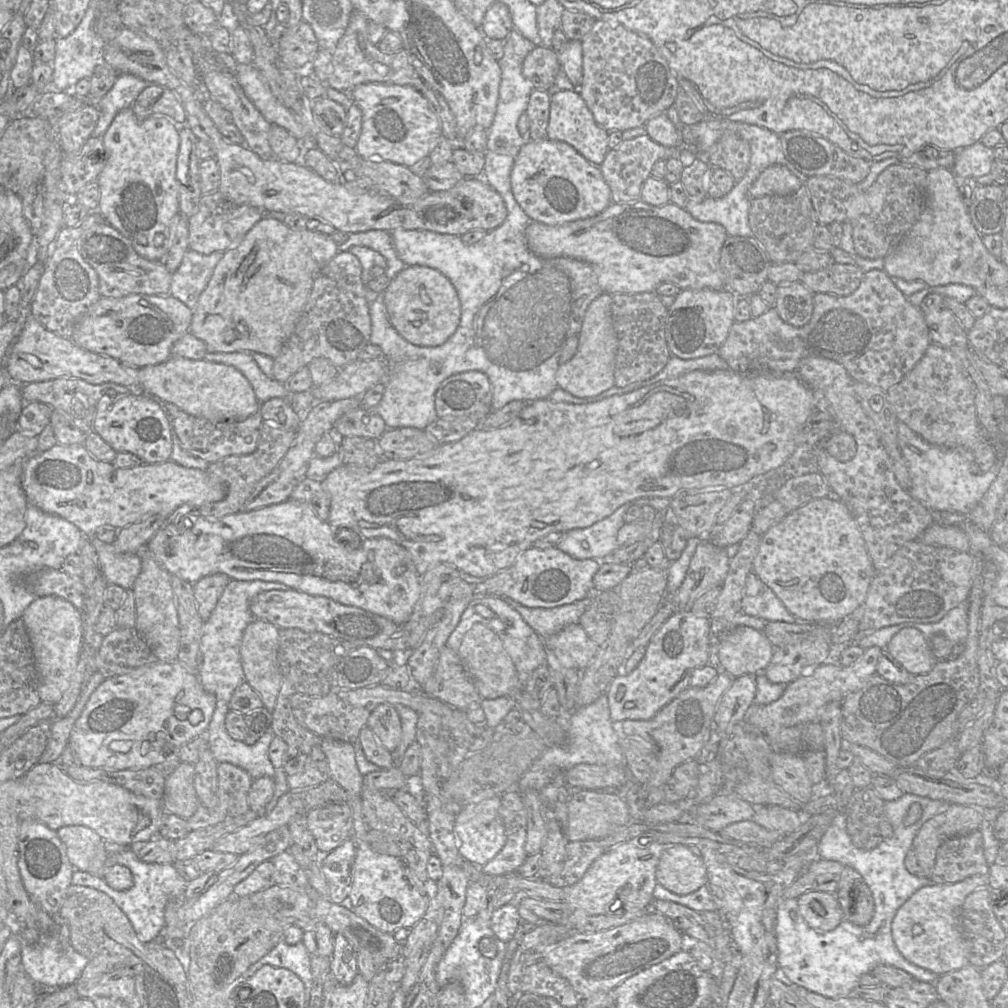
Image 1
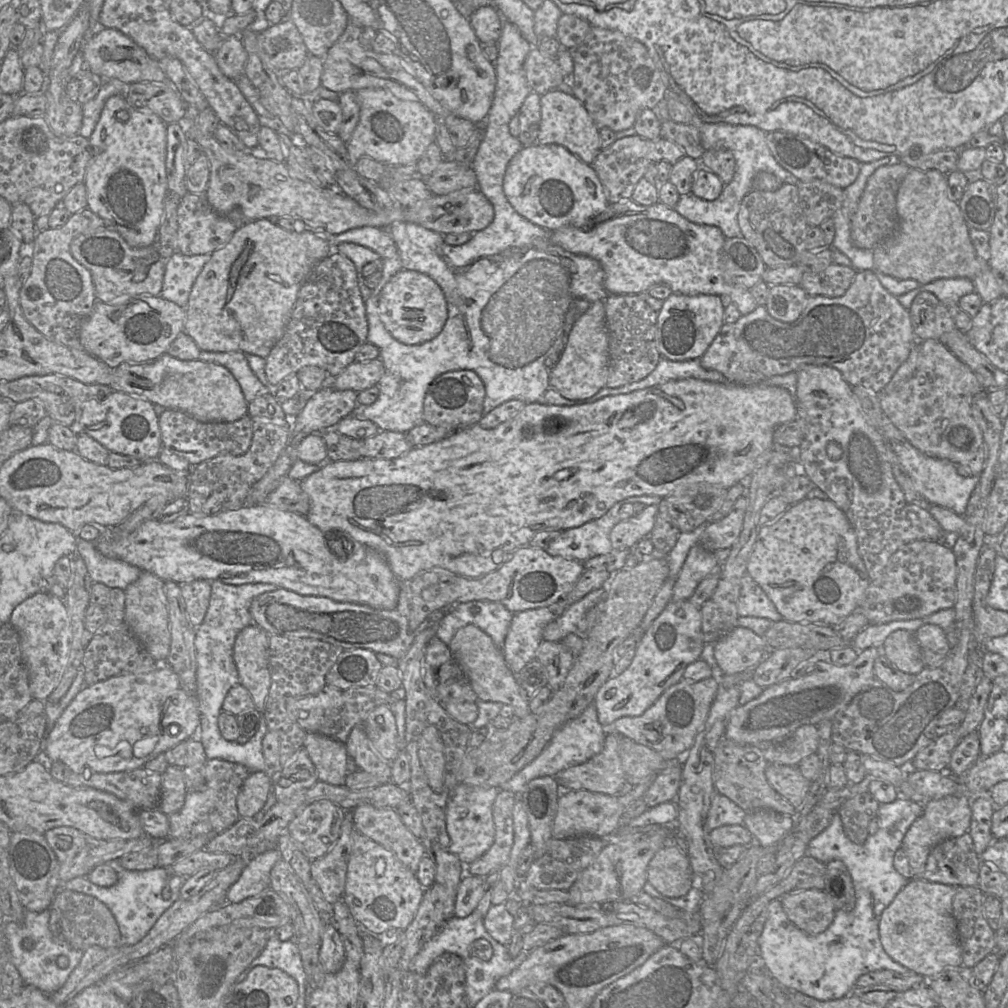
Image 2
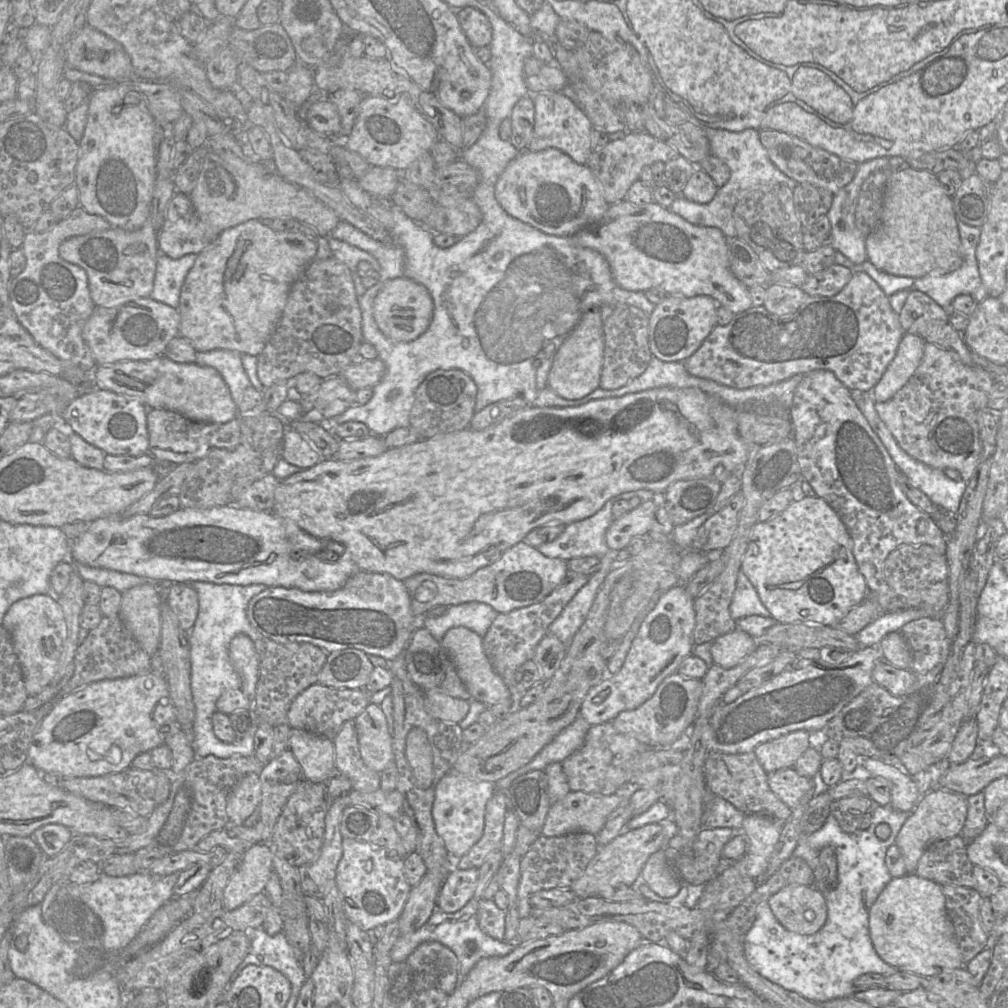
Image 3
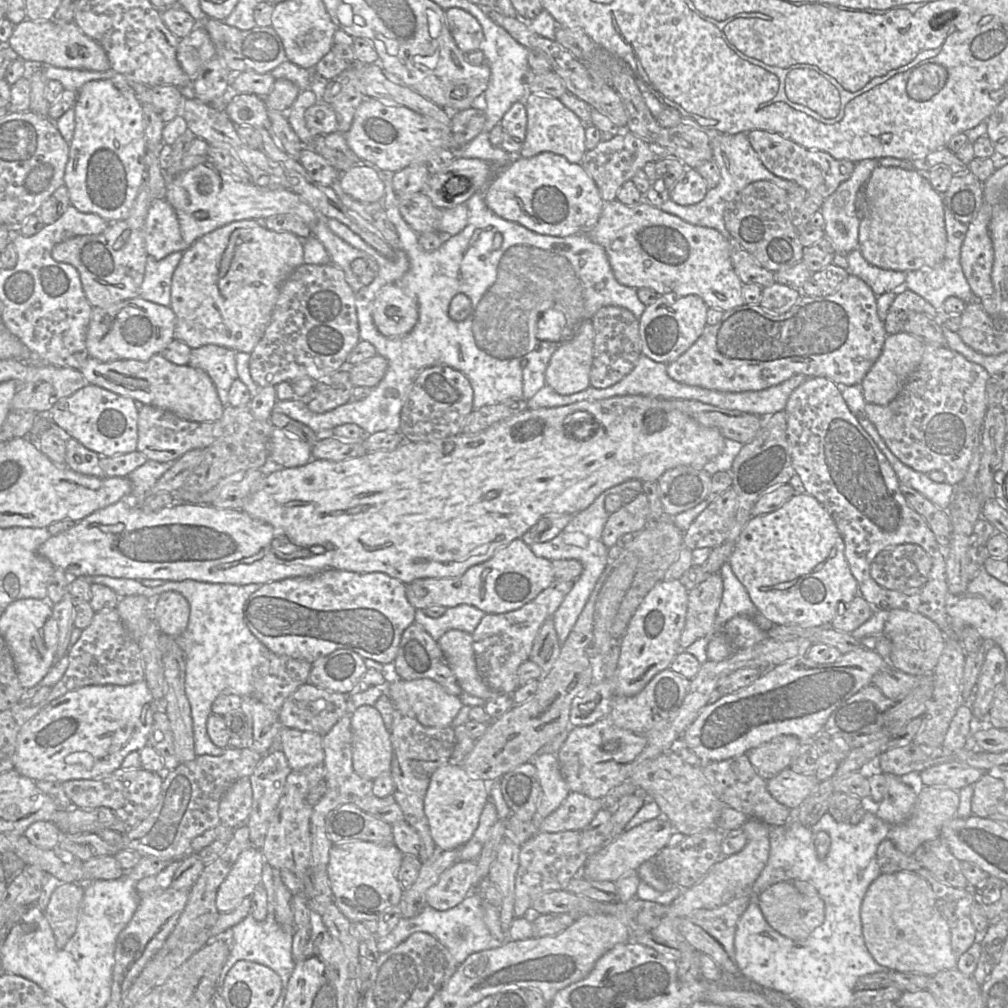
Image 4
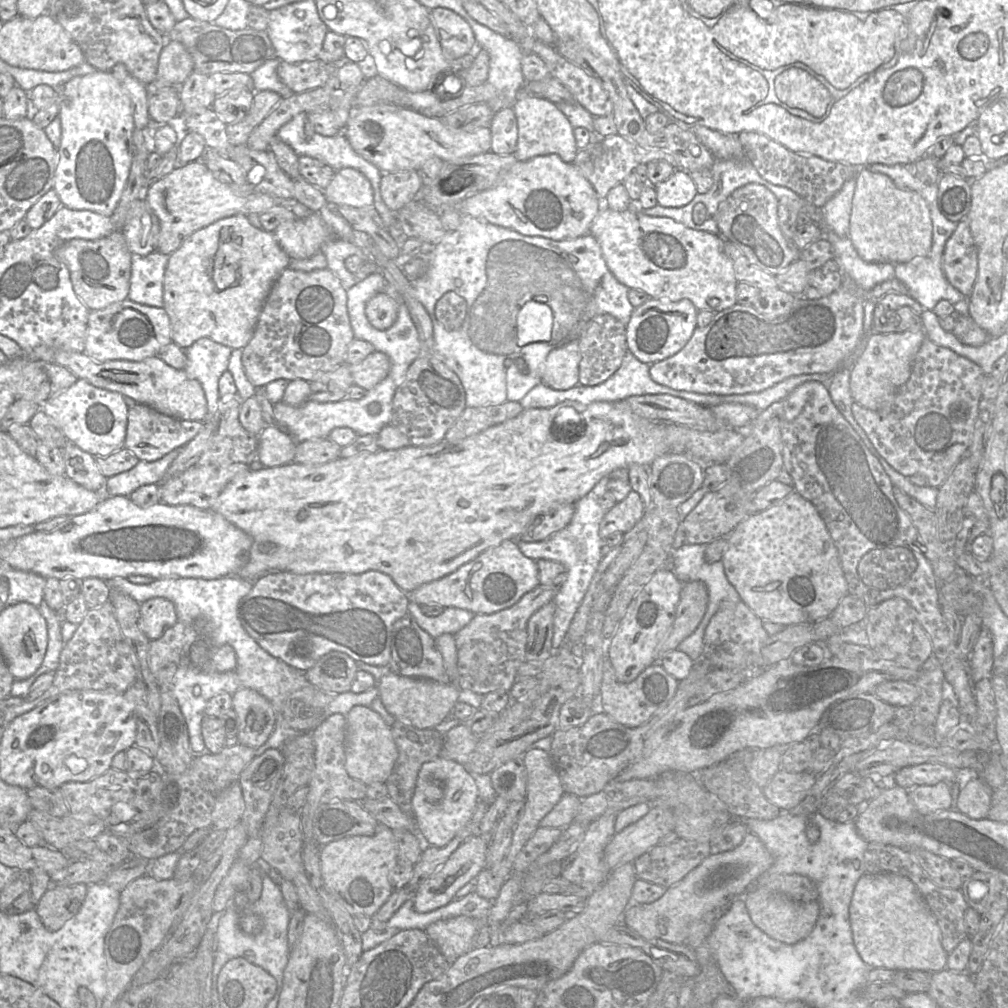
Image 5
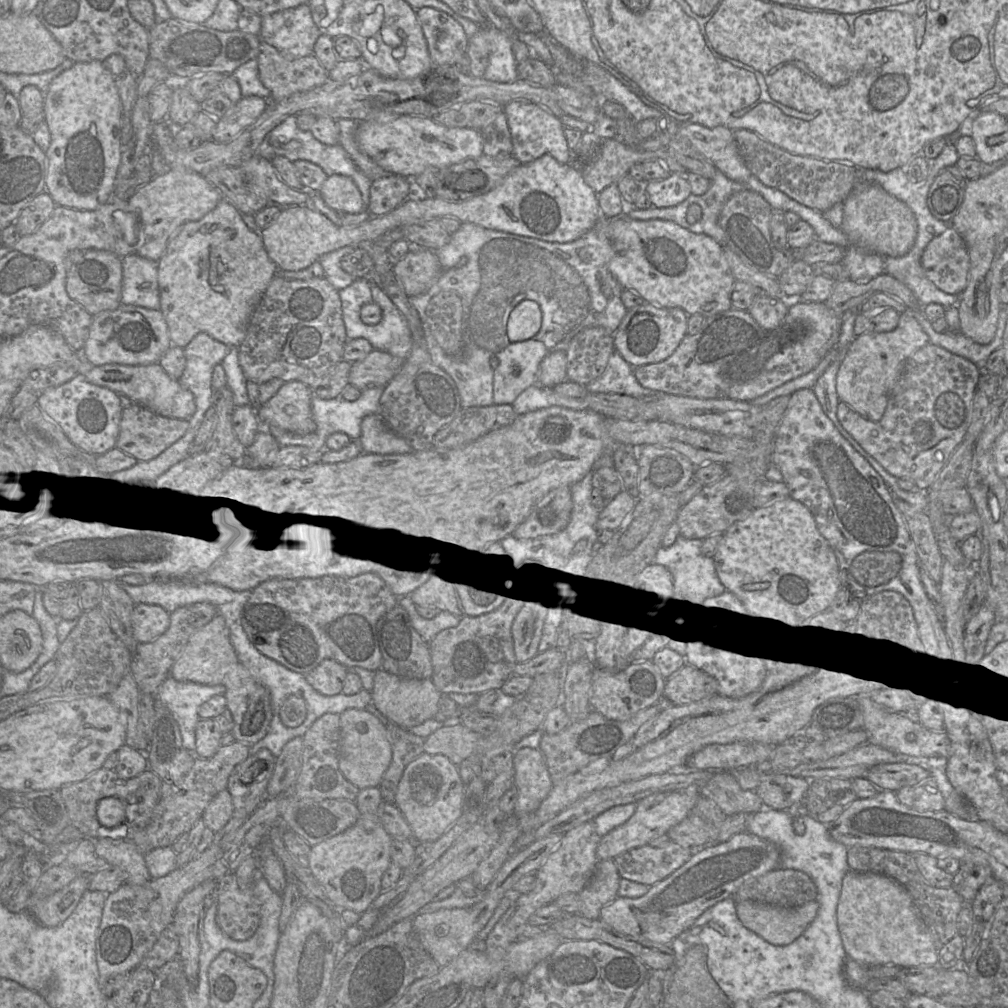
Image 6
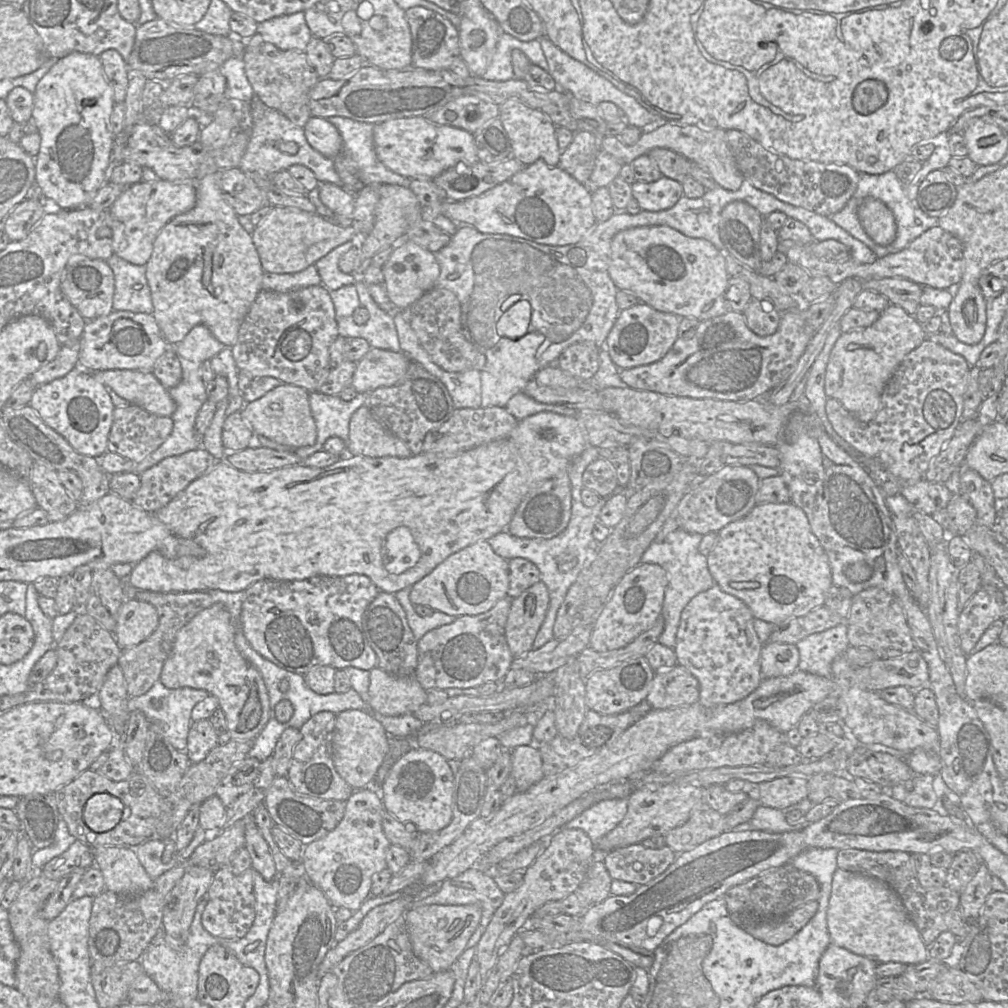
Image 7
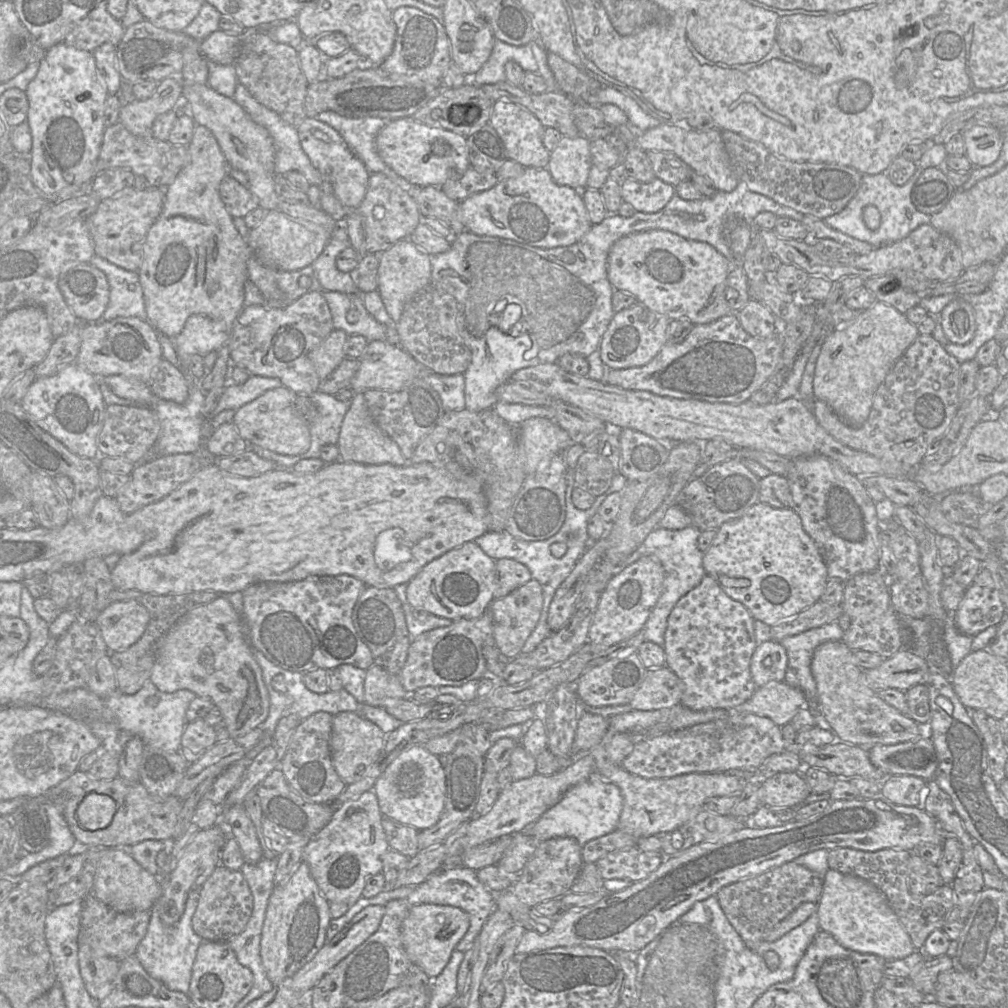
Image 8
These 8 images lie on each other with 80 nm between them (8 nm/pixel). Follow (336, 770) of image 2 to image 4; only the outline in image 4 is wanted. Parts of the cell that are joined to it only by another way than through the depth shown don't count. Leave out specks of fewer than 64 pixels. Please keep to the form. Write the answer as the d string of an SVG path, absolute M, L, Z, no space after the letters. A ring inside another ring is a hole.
M282 728L280 732L282 751L292 770L300 771L306 767L323 764L325 752L322 737L313 732Z

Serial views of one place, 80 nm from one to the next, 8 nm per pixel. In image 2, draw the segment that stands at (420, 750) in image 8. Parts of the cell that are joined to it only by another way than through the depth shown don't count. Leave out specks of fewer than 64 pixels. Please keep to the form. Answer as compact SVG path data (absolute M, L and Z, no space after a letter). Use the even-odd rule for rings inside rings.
M457 783L446 805L446 829L450 837L450 850L464 865L479 859L494 842L495 826L493 803L498 794L495 787L475 787Z

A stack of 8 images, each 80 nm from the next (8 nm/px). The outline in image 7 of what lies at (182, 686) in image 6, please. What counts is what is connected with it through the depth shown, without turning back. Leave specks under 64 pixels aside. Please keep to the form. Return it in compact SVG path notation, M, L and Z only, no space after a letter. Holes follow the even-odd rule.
M160 681L154 683L149 691L145 694L130 697L128 700L128 709L131 712L141 711L151 724L158 725L161 728L165 738L179 751L186 751L188 734L192 724L191 712L194 706L207 698L209 693L203 689L194 689L190 687L182 687L170 689L165 687ZM153 699L160 700L160 708L154 708Z

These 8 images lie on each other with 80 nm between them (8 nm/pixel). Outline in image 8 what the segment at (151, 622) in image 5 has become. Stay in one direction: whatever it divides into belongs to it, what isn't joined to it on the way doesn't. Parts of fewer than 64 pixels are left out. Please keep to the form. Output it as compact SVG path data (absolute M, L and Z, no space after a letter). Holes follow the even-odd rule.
M128 599L111 603L93 623L100 629L109 652L120 652L140 639L149 620L147 608L134 599Z

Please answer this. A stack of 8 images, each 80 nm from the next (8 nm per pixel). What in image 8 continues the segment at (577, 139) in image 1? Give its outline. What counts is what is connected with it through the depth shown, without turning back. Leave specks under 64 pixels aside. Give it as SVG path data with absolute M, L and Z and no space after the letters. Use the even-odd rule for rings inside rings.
M497 100L493 103L493 110L488 122L501 138L506 159L513 160L524 168L546 168L550 158L550 151L543 144L545 127L541 121L522 105Z

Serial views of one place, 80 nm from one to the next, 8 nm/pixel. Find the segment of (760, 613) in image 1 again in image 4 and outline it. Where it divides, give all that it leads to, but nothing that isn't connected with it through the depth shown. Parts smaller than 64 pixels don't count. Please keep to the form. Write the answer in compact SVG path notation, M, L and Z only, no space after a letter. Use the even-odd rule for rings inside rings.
M728 562L722 565L719 574L723 580L723 594L715 618L717 631L721 631L719 629L734 616L753 616L759 613L746 588L733 573Z

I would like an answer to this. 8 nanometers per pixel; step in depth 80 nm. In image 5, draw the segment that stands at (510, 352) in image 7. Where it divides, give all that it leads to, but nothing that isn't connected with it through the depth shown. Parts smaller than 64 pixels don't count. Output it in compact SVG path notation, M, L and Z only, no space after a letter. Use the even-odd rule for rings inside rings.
M549 342L529 343L505 361L508 401L521 401L533 387L542 383L545 360L555 347Z

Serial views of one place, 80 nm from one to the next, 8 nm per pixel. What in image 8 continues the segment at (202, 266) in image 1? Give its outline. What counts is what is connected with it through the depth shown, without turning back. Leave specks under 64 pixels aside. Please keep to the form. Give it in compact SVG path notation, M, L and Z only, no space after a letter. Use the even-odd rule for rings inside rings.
M94 256L89 264L101 270L109 283L109 302L101 321L110 321L117 317L136 317L147 320L138 272L125 270L98 256Z

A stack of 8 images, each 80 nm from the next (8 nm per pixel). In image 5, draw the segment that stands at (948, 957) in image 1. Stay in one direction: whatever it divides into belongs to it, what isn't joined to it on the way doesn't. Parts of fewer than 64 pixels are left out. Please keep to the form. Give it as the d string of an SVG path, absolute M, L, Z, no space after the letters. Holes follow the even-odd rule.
M866 873L857 881L849 907L849 919L855 948L870 968L894 971L921 970L936 973L947 969L948 953L941 943L941 930L916 885L895 873Z

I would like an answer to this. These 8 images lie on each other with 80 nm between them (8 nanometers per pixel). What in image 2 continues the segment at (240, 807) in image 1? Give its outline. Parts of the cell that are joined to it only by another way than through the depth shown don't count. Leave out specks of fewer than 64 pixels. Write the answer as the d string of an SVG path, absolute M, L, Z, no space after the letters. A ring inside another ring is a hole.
M208 759L205 765L206 788L200 792L187 791L181 810L169 817L168 839L189 839L204 834L217 834L241 819L237 796L250 775L245 766L221 759Z

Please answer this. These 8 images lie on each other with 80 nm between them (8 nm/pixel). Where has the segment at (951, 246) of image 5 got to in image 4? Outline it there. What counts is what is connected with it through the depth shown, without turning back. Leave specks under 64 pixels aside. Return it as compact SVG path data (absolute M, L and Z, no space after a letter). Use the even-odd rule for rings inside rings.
M984 202L977 217L968 224L960 250L963 273L977 300L989 297L994 292L991 279L994 249L989 233L991 214L991 206Z

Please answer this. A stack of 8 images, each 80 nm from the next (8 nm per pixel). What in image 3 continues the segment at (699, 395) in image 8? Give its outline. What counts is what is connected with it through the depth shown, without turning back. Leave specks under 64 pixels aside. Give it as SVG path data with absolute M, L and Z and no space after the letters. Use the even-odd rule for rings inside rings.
M855 271L848 284L834 296L810 296L807 295L802 305L792 314L777 316L770 313L764 306L752 306L749 309L734 314L732 320L726 325L716 325L703 341L701 346L687 359L683 361L686 370L693 376L713 380L717 383L737 389L744 389L759 385L769 385L785 380L793 375L805 375L814 370L828 370L843 383L849 390L861 390L870 393L879 382L887 366L896 355L898 345L905 331L896 313L889 302L889 297L883 292L879 285L865 272Z

